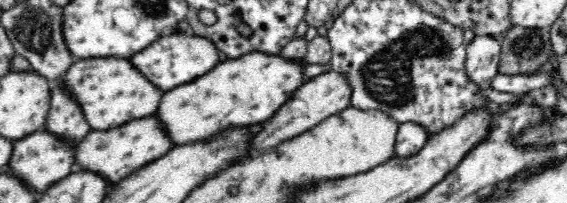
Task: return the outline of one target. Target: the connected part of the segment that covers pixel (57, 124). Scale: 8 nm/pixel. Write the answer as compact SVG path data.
M62 87L52 89L52 105L49 107L45 129L70 143L80 143L80 139L90 133L84 113L76 101L62 91Z

